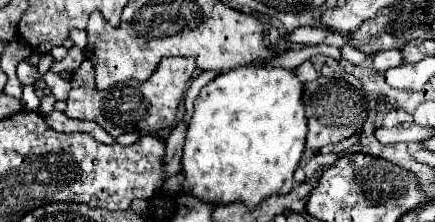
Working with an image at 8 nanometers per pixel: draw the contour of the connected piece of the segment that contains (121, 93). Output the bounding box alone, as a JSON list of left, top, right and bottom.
[64,57,196,137]

